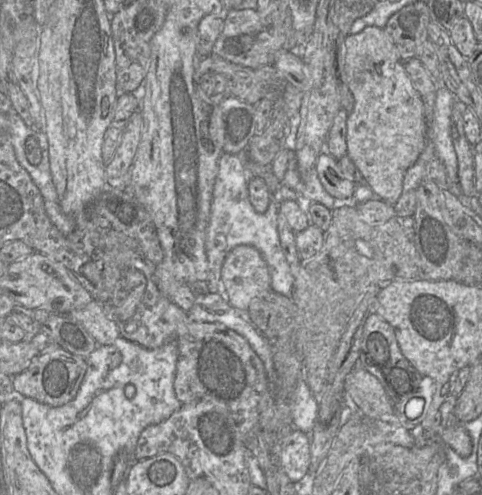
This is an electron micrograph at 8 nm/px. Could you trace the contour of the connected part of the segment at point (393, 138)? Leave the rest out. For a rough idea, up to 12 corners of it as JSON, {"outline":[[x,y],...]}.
{"outline":[[383,28],[345,38],[346,155],[394,205],[427,141]]}

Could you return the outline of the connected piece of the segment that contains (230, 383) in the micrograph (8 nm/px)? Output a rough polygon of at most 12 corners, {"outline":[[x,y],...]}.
{"outline":[[154,266],[120,336],[148,349],[176,342],[181,404],[214,403],[246,445],[269,390],[262,360],[225,325],[191,320],[160,292]]}

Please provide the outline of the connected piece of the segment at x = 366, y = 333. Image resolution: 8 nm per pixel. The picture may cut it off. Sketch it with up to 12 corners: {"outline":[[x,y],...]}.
{"outline":[[375,312],[364,323],[357,367],[379,380],[396,415],[411,398],[430,408],[431,379],[399,348]]}

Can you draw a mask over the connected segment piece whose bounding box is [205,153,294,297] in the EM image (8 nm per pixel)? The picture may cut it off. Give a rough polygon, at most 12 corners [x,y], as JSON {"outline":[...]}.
{"outline":[[221,154],[206,229],[209,293],[236,246],[257,249],[270,289],[294,278],[277,231],[279,203],[257,213],[241,154]]}

